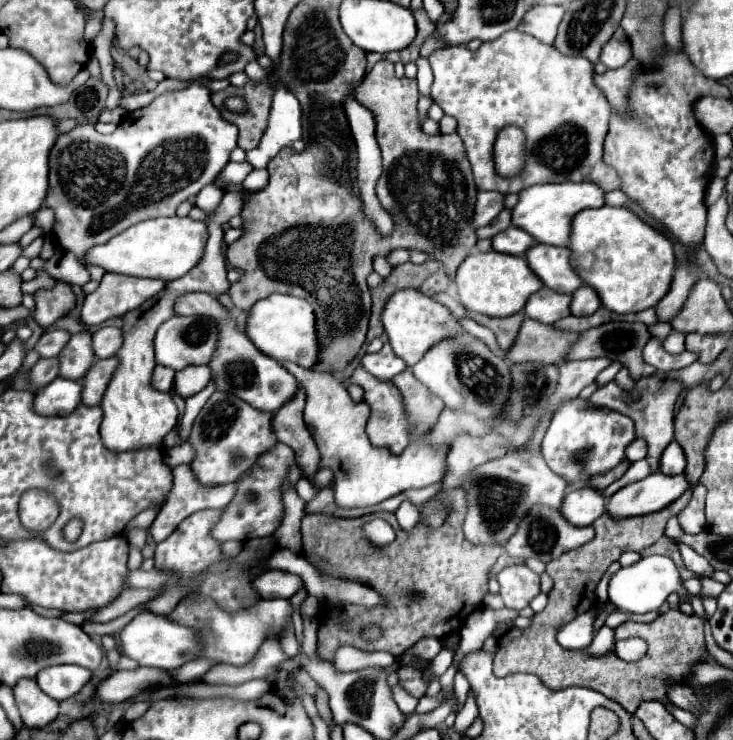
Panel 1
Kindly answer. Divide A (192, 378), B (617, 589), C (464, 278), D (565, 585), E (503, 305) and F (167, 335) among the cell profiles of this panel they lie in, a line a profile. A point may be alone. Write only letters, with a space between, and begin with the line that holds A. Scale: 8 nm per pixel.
A
B
C E
D
F

